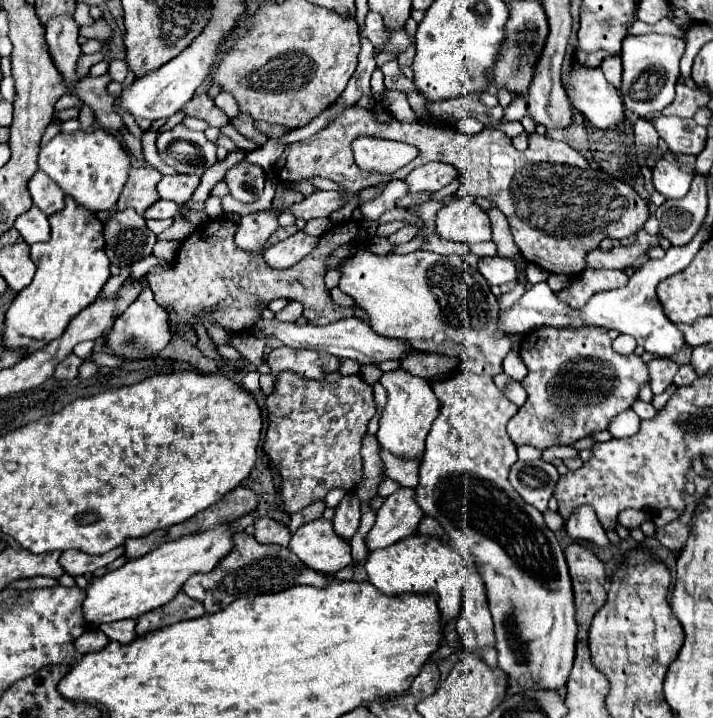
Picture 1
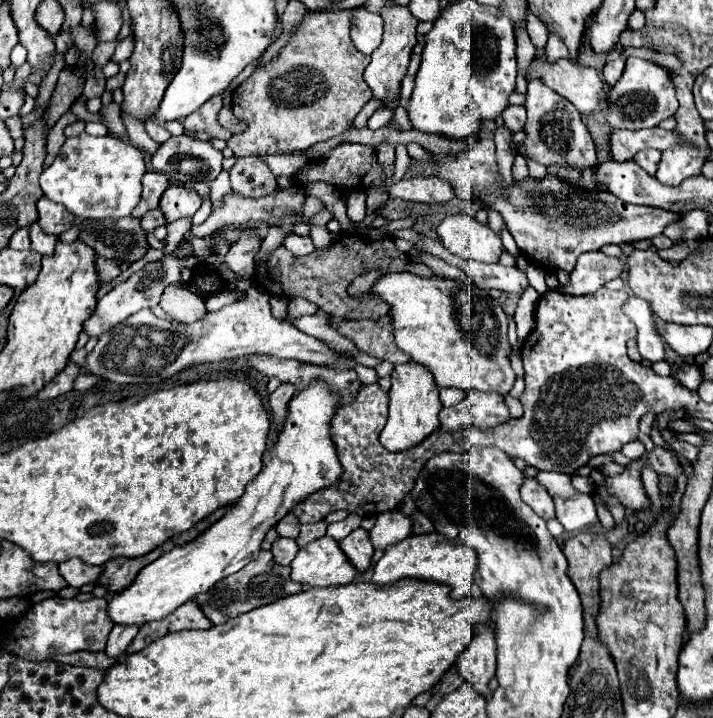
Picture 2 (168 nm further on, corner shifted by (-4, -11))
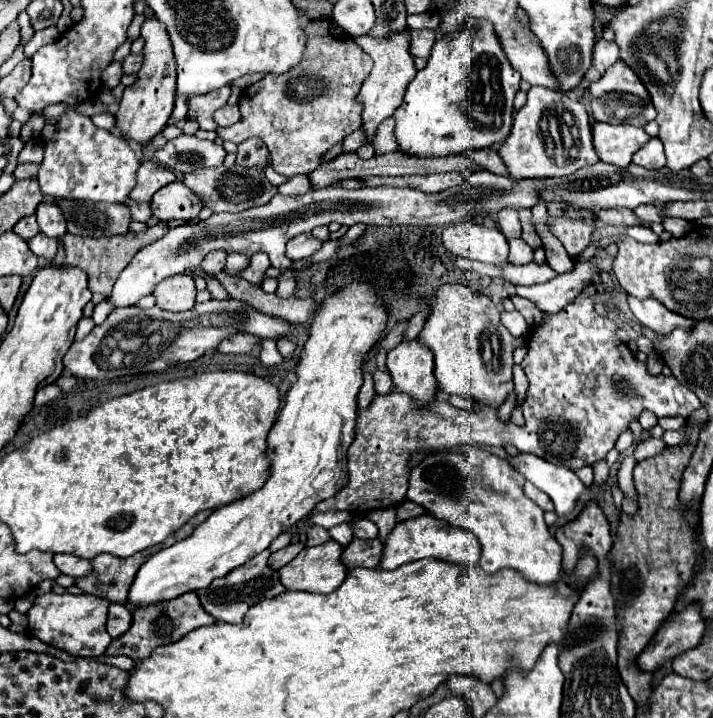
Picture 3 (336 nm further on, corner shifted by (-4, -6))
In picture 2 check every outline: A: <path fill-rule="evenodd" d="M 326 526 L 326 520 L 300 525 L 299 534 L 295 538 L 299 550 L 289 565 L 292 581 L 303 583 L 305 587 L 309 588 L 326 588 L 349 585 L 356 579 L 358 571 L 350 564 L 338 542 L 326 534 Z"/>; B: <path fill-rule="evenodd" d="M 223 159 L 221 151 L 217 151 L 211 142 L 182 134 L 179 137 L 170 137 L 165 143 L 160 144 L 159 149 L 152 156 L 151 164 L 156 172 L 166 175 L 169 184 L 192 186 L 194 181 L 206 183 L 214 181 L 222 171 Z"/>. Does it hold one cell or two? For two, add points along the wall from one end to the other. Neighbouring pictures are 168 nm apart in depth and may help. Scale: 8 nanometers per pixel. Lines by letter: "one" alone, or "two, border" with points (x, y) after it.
A: two, border (326, 535), (323, 534), (299, 547)
B: one

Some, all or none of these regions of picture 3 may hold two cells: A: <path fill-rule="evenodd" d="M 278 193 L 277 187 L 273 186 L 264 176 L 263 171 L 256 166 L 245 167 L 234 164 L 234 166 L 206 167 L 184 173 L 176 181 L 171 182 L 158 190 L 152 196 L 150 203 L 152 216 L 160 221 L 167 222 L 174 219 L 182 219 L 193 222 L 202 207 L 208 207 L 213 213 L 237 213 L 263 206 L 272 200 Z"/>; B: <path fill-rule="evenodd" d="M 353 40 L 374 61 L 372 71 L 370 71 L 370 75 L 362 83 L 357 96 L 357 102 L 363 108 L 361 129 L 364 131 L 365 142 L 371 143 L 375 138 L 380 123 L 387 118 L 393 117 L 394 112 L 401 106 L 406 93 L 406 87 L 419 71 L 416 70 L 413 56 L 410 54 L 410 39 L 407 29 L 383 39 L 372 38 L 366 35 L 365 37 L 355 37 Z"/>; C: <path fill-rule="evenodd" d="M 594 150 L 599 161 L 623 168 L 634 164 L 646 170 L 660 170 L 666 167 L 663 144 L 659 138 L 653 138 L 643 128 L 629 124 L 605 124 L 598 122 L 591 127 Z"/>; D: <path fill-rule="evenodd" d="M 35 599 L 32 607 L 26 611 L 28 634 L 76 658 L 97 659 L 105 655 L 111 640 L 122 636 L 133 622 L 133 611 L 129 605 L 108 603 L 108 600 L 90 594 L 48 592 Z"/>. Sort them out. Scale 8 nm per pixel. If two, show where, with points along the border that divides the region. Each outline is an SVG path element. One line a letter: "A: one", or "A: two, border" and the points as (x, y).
A: two, border (179, 177), (191, 191), (203, 205)
B: one
C: two, border (651, 137), (631, 156), (631, 163)
D: two, border (109, 603), (105, 629), (113, 638)

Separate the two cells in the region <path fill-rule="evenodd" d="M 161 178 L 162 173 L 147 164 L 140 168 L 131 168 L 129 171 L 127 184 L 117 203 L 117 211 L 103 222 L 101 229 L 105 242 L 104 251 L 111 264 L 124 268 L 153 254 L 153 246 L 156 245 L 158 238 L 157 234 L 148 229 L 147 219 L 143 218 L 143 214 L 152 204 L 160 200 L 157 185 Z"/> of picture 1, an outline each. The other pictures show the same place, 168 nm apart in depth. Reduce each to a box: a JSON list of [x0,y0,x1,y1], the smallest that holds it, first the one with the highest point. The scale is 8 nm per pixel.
[[117,164,162,215],[103,208,158,268]]

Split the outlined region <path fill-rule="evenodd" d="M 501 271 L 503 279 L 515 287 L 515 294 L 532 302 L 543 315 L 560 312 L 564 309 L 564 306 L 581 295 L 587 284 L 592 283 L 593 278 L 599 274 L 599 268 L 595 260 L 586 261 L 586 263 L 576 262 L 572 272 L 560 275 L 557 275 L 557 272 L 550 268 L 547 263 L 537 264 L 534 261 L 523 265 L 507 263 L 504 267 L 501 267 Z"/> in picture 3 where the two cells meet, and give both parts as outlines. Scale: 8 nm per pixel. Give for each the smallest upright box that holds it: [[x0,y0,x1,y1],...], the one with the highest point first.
[[515,260,598,315],[501,261,557,287]]

